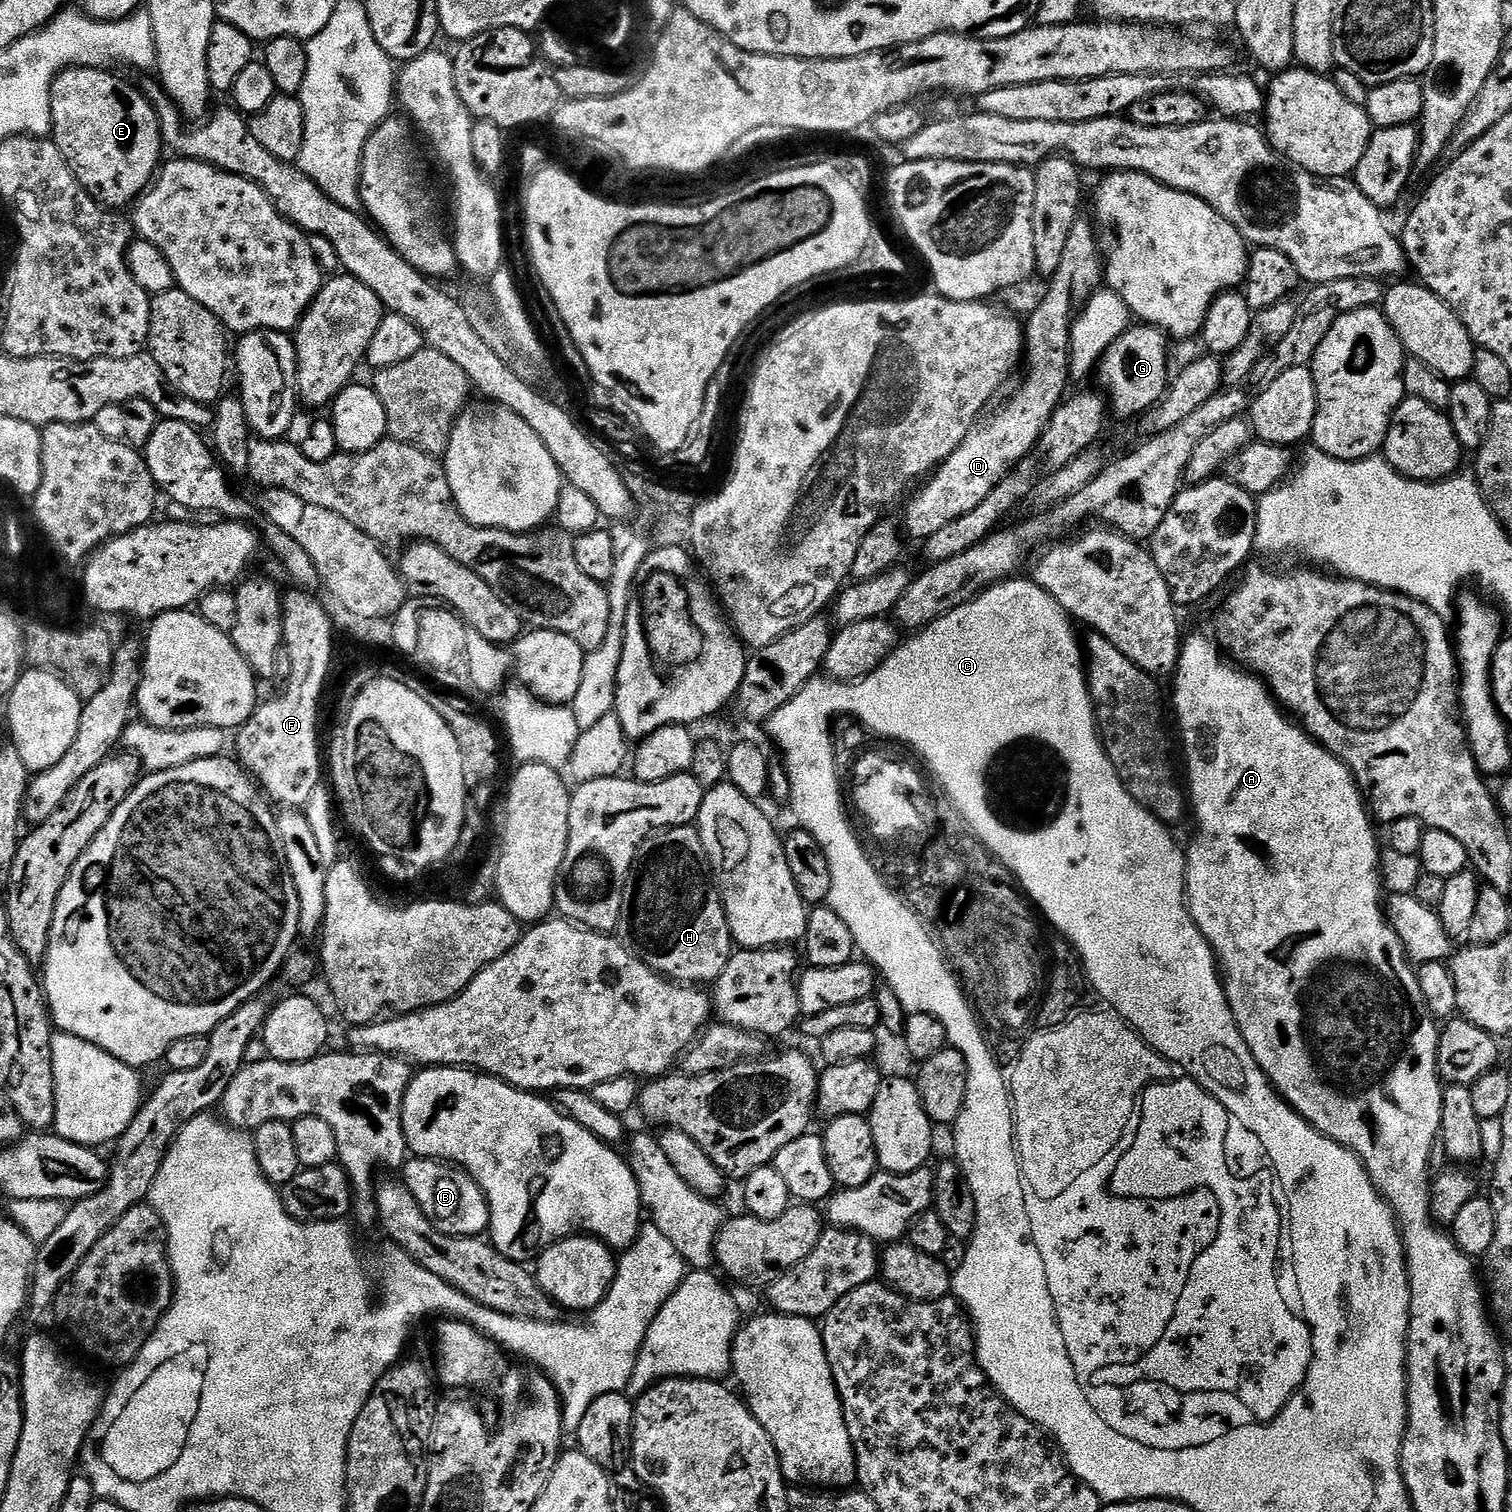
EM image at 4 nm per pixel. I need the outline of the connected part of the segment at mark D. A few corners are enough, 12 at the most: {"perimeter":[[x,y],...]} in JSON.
{"perimeter":[[1079,218],[1026,319],[1020,389],[905,508],[917,542],[970,514],[1065,399],[1072,323],[1101,287]]}

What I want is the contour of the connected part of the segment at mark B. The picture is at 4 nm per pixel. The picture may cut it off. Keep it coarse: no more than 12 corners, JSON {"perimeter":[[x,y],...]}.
{"perimeter":[[408,1158],[404,1185],[447,1236],[483,1237],[490,1210],[463,1168]]}

